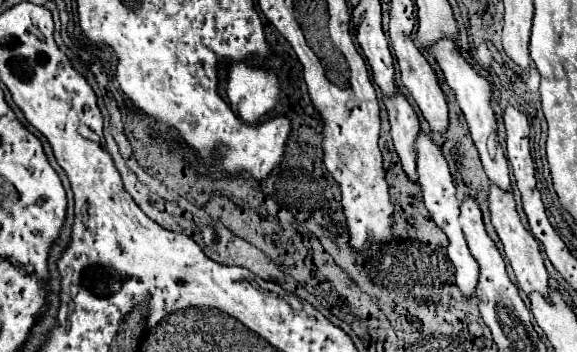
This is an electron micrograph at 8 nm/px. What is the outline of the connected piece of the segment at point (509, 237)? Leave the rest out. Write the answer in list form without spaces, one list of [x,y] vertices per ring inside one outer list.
[[[494,185],[490,187],[490,213],[492,213],[492,225],[504,245],[504,253],[514,269],[514,275],[516,275],[516,283],[518,287],[530,295],[534,291],[538,291],[544,299],[550,301],[548,293],[550,293],[550,287],[548,287],[548,273],[546,273],[546,267],[544,267],[544,259],[542,259],[542,253],[540,253],[540,243],[532,237],[532,233],[528,233],[524,229],[524,225],[520,223],[520,217],[516,213],[516,203],[514,203],[514,195],[512,193],[500,193],[500,189],[496,189]]]

